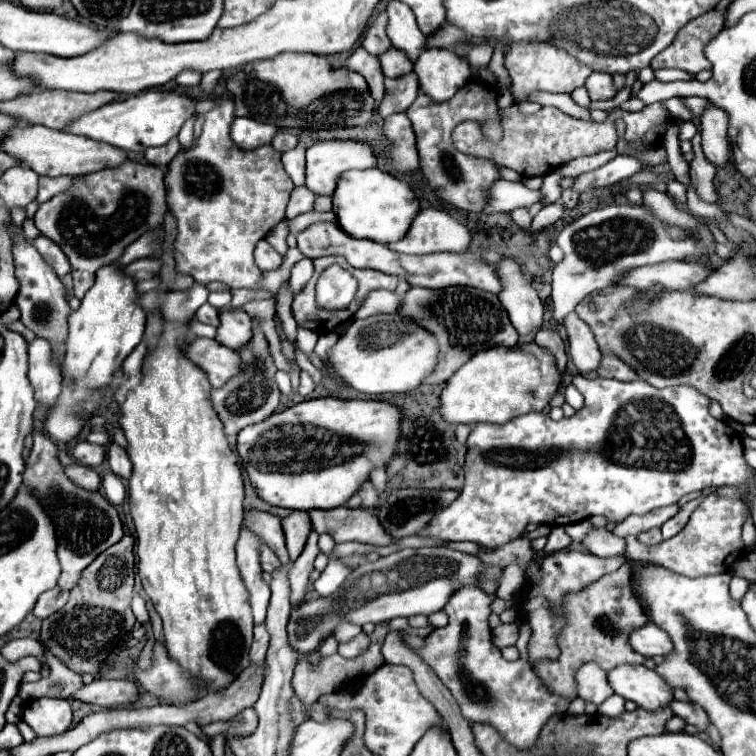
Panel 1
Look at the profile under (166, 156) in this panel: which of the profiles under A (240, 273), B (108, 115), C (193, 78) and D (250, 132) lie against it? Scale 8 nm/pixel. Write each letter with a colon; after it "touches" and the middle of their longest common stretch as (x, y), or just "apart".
A: touches (171, 159)
B: touches (161, 145)
C: apart
D: apart

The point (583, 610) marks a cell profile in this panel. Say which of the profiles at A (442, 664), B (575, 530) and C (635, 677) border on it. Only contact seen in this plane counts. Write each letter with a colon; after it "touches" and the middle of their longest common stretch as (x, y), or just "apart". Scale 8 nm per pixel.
A: touches (546, 686)
B: apart
C: touches (624, 663)

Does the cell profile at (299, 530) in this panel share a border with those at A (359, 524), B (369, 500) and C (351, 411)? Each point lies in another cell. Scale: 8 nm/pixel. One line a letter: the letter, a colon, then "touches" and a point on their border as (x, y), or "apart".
A: touches (310, 520)
B: apart
C: touches (301, 509)

